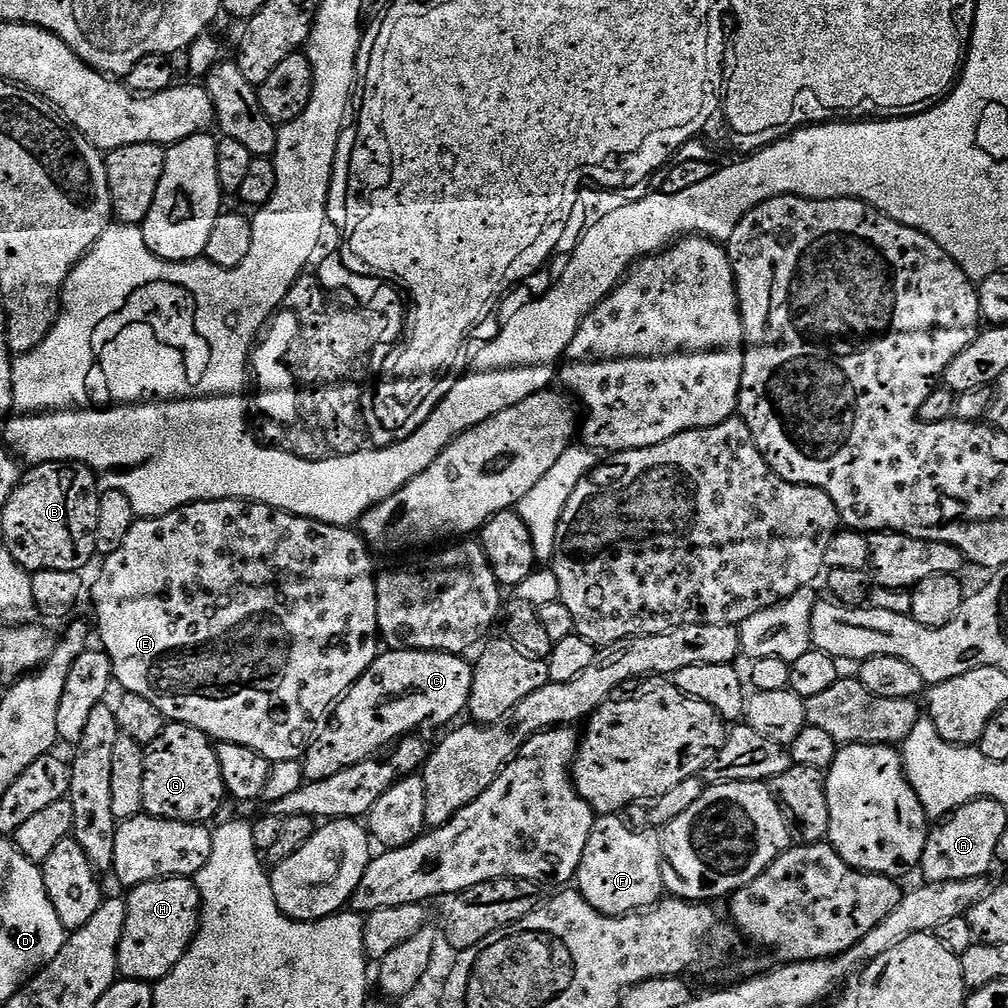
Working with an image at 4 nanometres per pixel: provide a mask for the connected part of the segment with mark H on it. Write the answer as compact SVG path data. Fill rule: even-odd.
M171 876L165 880L151 880L140 884L127 895L126 926L122 930L122 942L118 946L118 972L126 980L155 982L174 970L200 929L200 891L196 889L195 879Z

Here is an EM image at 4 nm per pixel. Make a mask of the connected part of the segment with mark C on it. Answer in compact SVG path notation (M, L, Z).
M397 648L381 651L376 661L368 667L366 674L354 682L354 686L339 704L335 705L326 726L321 727L320 735L312 741L302 759L304 775L308 780L325 780L338 770L354 766L358 762L375 757L379 748L387 749L401 738L415 733L427 720L436 724L451 725L459 712L468 706L470 686L472 685L473 665L464 661L463 655L455 652L427 652L413 648Z

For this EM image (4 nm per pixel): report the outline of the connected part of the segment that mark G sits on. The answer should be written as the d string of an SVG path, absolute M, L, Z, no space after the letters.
M169 723L144 753L146 770L142 774L142 802L149 816L204 824L212 822L226 801L222 766L213 741L202 730L189 724Z

